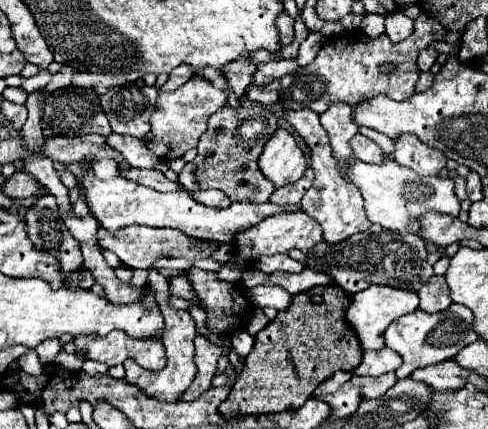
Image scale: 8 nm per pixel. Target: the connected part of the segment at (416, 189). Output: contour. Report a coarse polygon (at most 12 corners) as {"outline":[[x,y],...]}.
{"outline":[[389,155],[357,161],[371,223],[401,235],[421,231],[429,211],[459,215],[449,177],[417,177]]}

